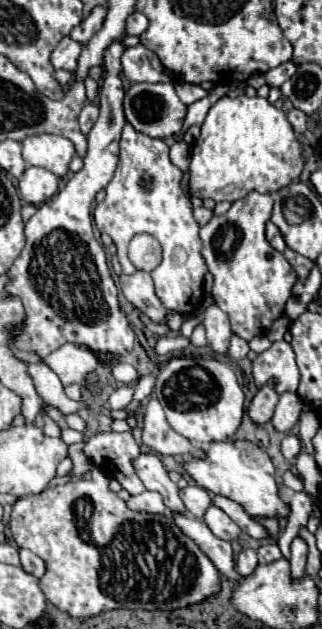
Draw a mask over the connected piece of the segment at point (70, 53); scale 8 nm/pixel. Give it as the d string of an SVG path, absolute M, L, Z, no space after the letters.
M70 36L62 38L60 44L54 48L52 52L52 64L54 68L64 68L64 70L70 70L70 72L76 72L76 64L78 64L78 58L84 50L84 44L72 40Z

